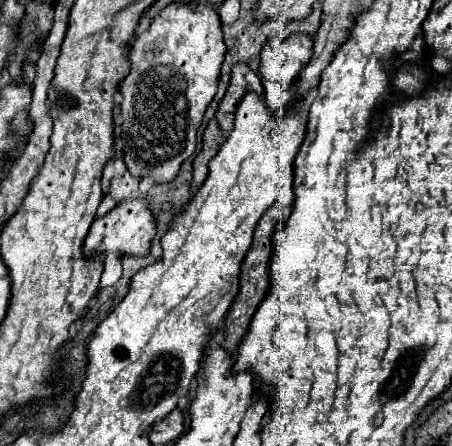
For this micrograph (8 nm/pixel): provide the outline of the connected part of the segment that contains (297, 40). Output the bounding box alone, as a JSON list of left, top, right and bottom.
[260,35,314,89]

